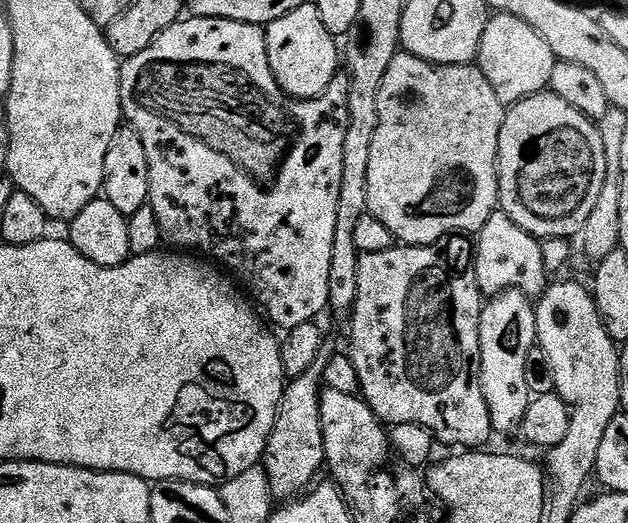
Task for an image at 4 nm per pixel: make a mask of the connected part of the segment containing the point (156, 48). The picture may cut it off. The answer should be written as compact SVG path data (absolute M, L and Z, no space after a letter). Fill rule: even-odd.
M193 16L178 20L167 30L163 30L163 34L159 34L155 38L155 42L151 42L151 46L147 46L147 50L128 57L121 65L121 111L124 119L137 131L139 138L143 138L143 150L147 150L147 166L151 170L148 207L153 208L155 218L159 218L159 230L162 237L168 243L170 240L173 243L170 245L174 249L200 254L218 265L226 264L230 268L228 271L243 285L244 291L251 297L252 303L278 329L281 327L282 330L288 330L304 323L316 321L319 317L317 315L329 308L331 246L335 246L335 214L339 210L339 186L343 182L343 138L347 138L347 126L349 125L348 90L348 75L339 74L331 82L329 89L323 95L315 97L314 100L295 100L292 96L286 96L285 91L275 82L275 74L271 74L271 66L267 58L265 28L260 24L216 20L206 16ZM276 112L278 122L285 124L285 141L281 144L282 152L273 160L273 168L277 171L277 177L270 184L260 184L240 164L240 160L261 160L264 158L265 152L272 150L272 142L265 139L269 136L268 124L272 122ZM181 124L217 124L217 144L219 147L225 148L225 152L212 148L207 141L200 140L195 133L188 132Z

